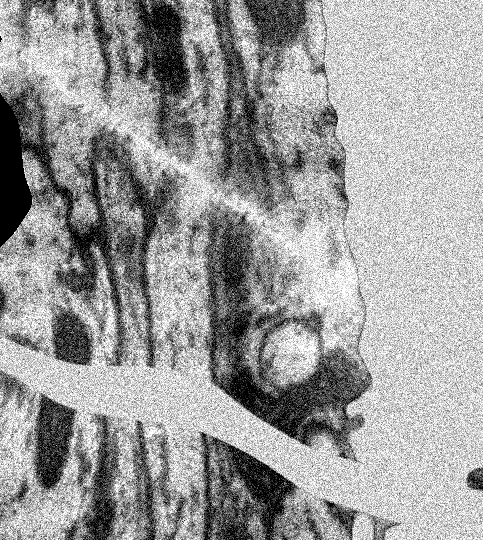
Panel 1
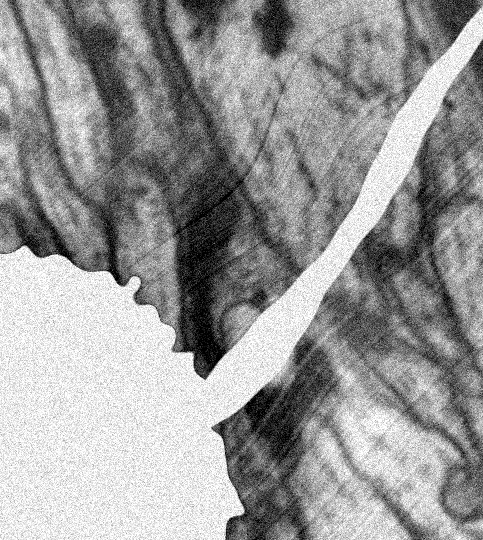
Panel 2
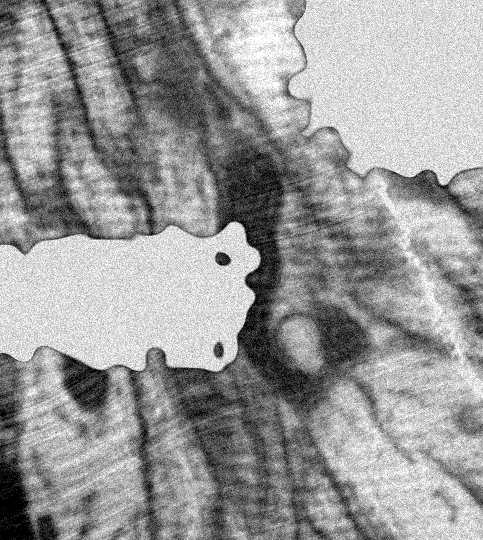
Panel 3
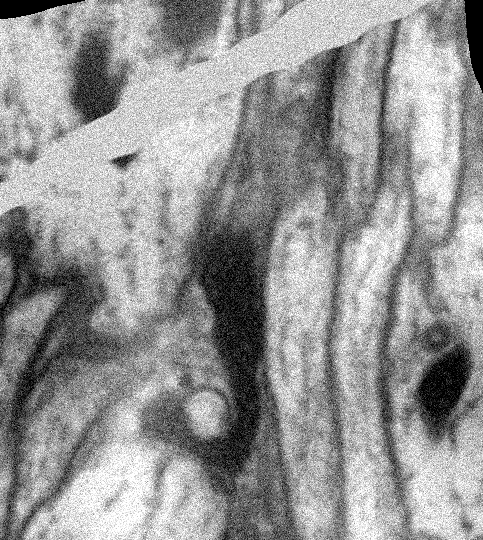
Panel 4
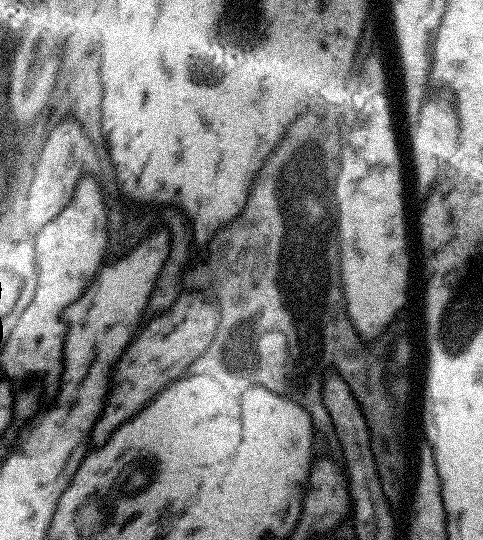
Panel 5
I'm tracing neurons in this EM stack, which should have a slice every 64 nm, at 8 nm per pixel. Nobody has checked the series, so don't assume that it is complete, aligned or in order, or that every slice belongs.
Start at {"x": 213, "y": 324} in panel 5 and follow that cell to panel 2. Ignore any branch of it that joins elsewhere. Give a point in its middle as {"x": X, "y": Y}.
{"x": 426, "y": 387}

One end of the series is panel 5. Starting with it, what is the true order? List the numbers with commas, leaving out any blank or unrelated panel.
5, 3, 4, 2, 1

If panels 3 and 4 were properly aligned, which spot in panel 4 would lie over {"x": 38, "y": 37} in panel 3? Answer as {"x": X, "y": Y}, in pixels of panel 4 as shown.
{"x": 414, "y": 35}

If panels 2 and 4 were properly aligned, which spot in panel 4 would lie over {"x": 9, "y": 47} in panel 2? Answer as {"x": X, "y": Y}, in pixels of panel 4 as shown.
{"x": 403, "y": 87}

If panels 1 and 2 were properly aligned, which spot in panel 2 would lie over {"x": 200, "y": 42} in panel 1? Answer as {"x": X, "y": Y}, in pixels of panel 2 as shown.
{"x": 140, "y": 56}

